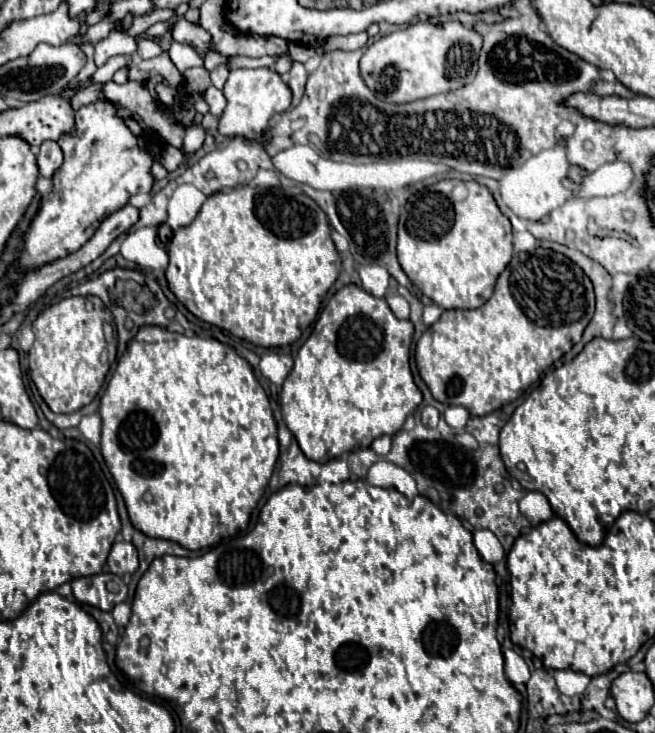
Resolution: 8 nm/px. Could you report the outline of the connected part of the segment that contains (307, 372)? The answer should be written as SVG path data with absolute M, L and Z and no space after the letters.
M348 284L344 286L342 290L338 290L330 300L328 304L324 306L324 310L320 312L316 324L314 324L314 330L312 334L308 336L308 340L302 344L302 348L298 350L298 356L294 358L294 368L292 372L288 374L286 382L282 384L282 392L280 392L280 412L282 412L282 418L284 418L284 424L288 426L288 430L294 434L296 442L300 444L302 452L306 454L306 458L314 458L316 462L328 462L348 450L354 450L358 446L370 446L374 438L378 436L384 436L384 434L396 434L406 418L420 406L422 402L422 392L418 390L418 386L414 384L414 378L412 378L412 370L410 370L410 344L412 344L412 332L414 332L414 326L410 320L398 320L390 306L386 304L384 298L376 298L372 294L368 294L366 290L362 290L360 286L356 284Z

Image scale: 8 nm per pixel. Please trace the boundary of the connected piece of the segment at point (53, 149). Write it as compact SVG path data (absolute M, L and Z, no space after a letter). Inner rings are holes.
M50 140L50 142L42 142L40 146L40 154L38 154L38 168L40 168L40 174L44 178L52 178L54 172L62 166L62 150L60 146Z

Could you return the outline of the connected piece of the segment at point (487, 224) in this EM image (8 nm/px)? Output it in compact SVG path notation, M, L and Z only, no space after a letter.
M440 180L416 192L400 212L398 224L398 260L404 274L434 304L450 308L480 308L494 292L496 278L512 258L512 226L500 212L492 192L476 182Z

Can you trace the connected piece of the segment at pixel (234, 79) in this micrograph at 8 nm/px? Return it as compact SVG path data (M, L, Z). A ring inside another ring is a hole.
M236 68L230 70L230 76L224 84L224 96L228 100L222 116L218 118L218 132L222 136L240 136L244 140L258 140L270 142L268 136L268 122L274 114L284 112L290 106L292 94L290 88L280 80L280 76L268 68Z

